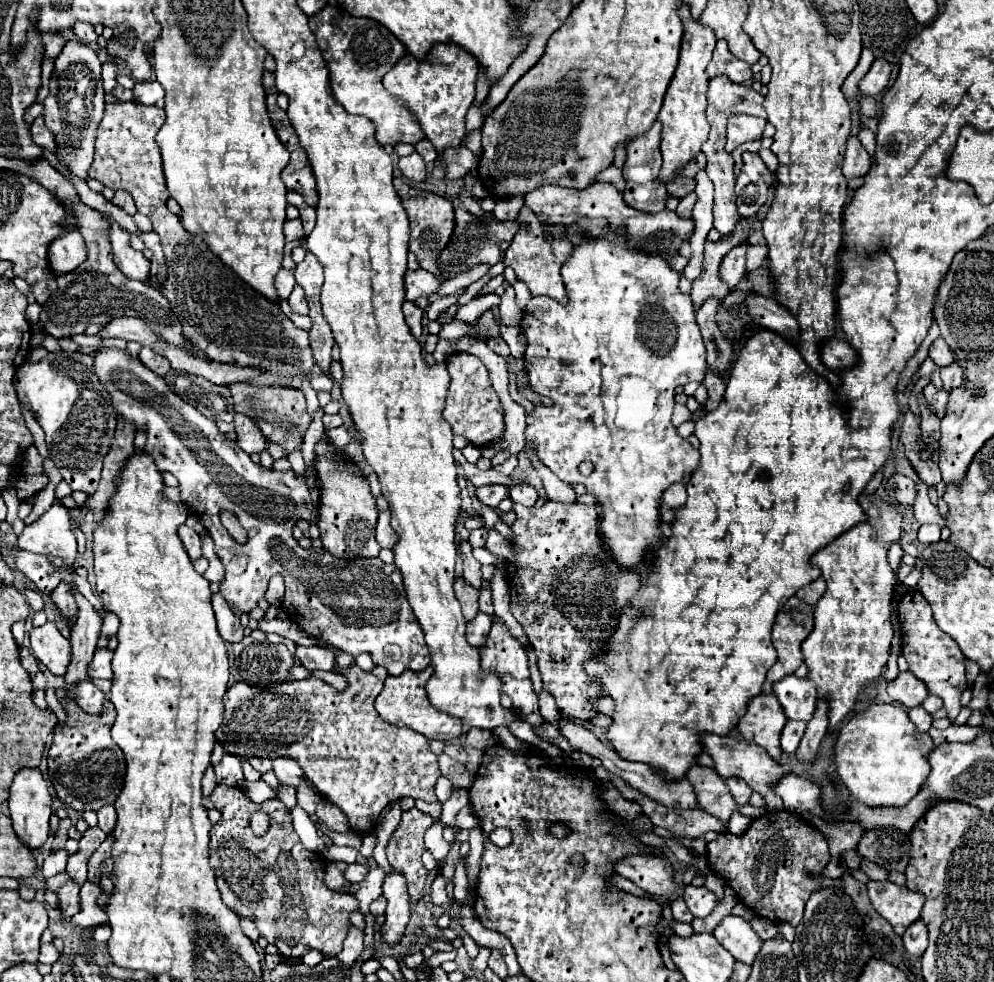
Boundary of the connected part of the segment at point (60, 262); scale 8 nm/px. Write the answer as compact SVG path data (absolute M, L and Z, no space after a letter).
M69 230L67 234L53 240L49 246L49 260L53 272L57 276L75 270L87 258L87 244L77 230Z

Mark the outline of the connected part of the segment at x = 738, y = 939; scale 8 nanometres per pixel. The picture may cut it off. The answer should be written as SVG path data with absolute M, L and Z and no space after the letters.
M725 916L723 922L713 930L719 944L731 952L735 960L751 964L759 952L763 940L753 932L751 924L741 916Z

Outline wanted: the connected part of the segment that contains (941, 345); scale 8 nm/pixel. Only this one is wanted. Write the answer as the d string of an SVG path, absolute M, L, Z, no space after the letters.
M941 336L931 344L931 348L929 348L929 356L935 360L937 366L947 366L947 364L953 362L953 354L951 354L947 342L945 342Z

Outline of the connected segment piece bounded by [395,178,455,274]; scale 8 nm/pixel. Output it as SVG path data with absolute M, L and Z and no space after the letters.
M395 178L395 190L401 196L401 202L409 214L411 220L411 240L409 240L409 250L417 256L417 262L423 270L439 274L437 266L435 266L435 258L439 256L439 250L443 250L443 246L449 242L451 232L453 232L453 204L449 198L445 196L437 196L433 192L425 192L425 190L415 190L409 184L405 184L401 178Z

